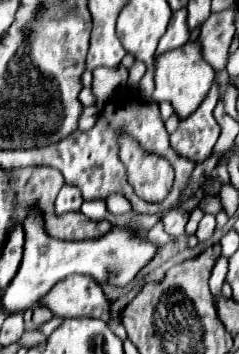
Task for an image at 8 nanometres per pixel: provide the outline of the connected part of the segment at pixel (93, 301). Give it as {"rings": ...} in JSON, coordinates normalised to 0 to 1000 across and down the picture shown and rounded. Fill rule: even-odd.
{"rings":[[[285,780],[251,791],[159,864],[201,870],[226,893],[259,898],[418,898],[452,910],[452,864],[418,802],[368,780]]]}

